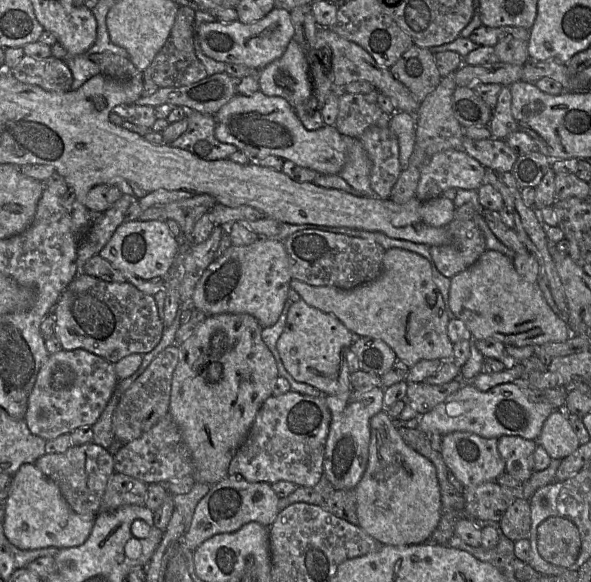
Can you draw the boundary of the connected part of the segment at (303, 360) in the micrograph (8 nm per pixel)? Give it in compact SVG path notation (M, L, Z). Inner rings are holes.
M300 299L291 304L284 330L276 347L284 367L296 381L310 384L320 390L323 395L335 395L341 399L346 399L353 390L346 361L346 353L352 344L352 332L339 319L310 306L303 299Z

